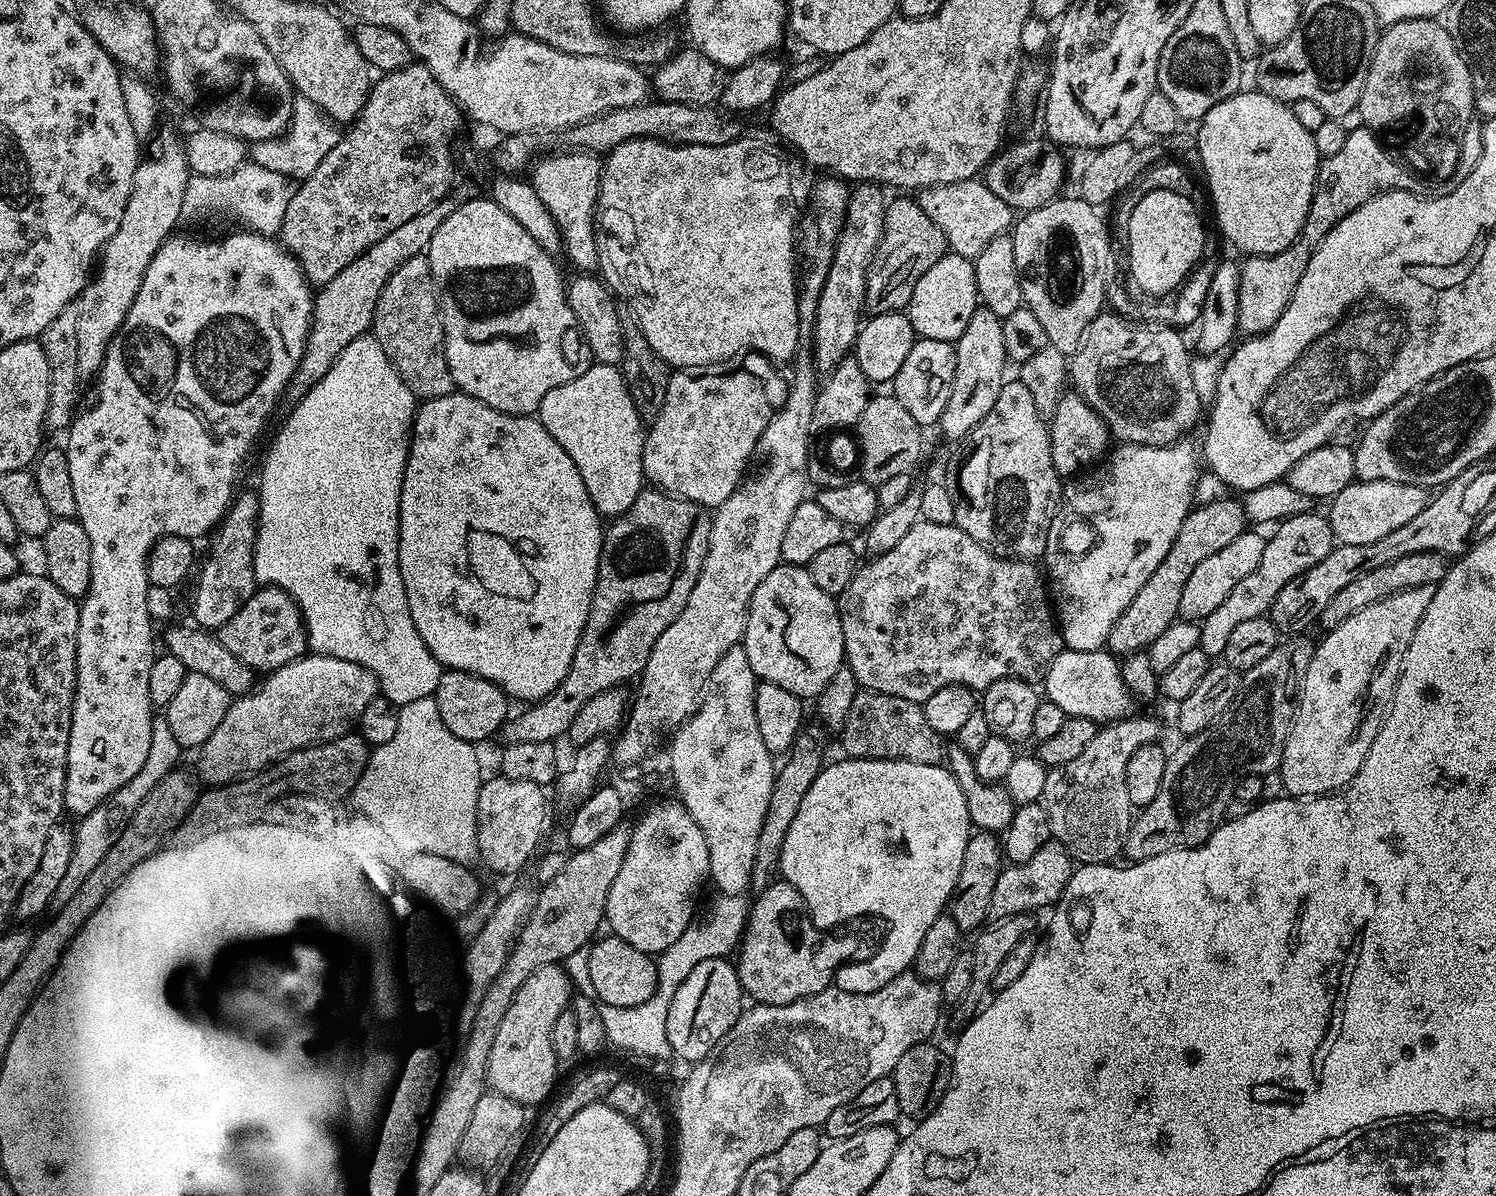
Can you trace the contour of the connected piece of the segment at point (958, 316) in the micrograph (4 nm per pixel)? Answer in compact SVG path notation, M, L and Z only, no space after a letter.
M951 250L944 253L922 278L914 286L914 294L910 294L906 314L910 318L910 326L914 326L917 337L921 340L950 340L957 341L960 335L966 330L970 322L970 317L974 315L974 310L980 304L980 295L978 294L978 282L974 282L974 263L967 256L960 256Z

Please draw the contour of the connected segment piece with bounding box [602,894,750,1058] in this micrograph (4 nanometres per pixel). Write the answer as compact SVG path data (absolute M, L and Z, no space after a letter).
M720 894L717 897L712 904L712 913L701 924L700 921L693 922L684 931L682 938L678 938L678 942L674 942L674 946L659 953L660 981L651 998L642 1002L642 1006L633 1008L615 1008L609 1004L603 1005L602 1022L606 1022L608 1042L613 1049L615 1047L625 1048L628 1052L636 1052L637 1057L668 1058L673 1055L670 1038L666 1038L666 1014L670 1010L670 1002L674 998L678 986L682 986L682 982L686 982L690 970L694 970L694 966L698 966L698 962L731 957L737 951L740 941L743 940L744 928L748 924L750 900L747 895L726 896Z

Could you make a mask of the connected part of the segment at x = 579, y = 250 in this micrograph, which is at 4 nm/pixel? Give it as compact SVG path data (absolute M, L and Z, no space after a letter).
M567 151L560 152L557 156L541 155L531 165L530 183L538 192L538 198L542 200L546 210L550 210L550 214L554 216L554 222L558 222L563 255L568 255L569 262L576 270L592 274L600 267L595 218L602 160L595 152Z

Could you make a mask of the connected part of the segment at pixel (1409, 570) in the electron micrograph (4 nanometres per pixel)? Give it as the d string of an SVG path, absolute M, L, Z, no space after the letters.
M1439 552L1406 554L1406 558L1398 558L1398 562L1386 562L1386 566L1378 566L1374 570L1354 578L1354 582L1349 582L1344 589L1338 590L1338 594L1334 594L1334 598L1330 598L1330 606L1326 606L1326 610L1322 610L1318 621L1319 627L1324 627L1324 630L1337 628L1339 624L1346 622L1346 618L1350 618L1350 614L1358 614L1358 610L1366 610L1366 606L1374 606L1374 602L1382 602L1382 598L1390 598L1407 588L1417 588L1427 584L1435 586L1448 573L1449 567L1449 561L1441 556Z

